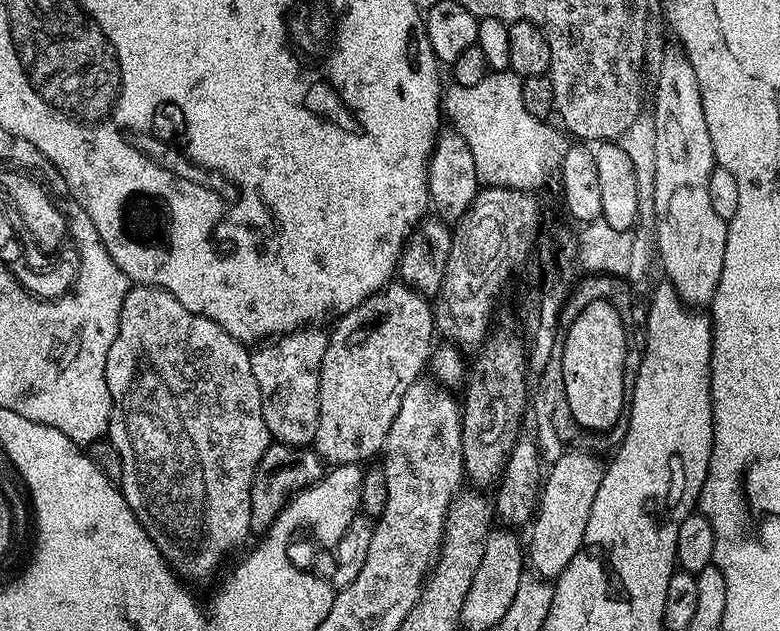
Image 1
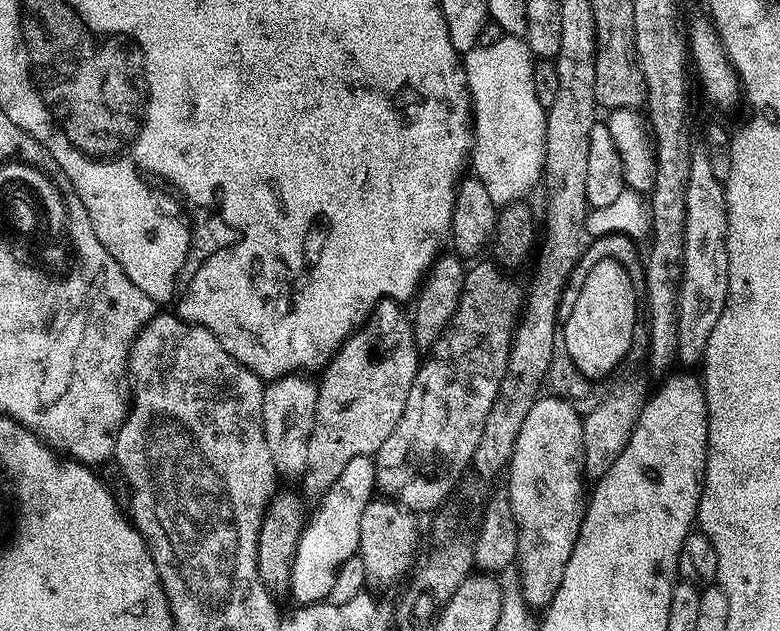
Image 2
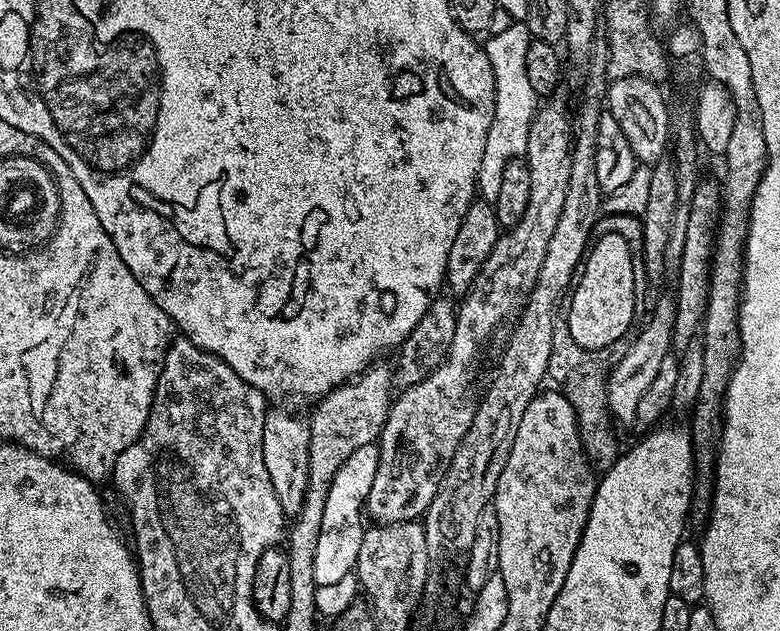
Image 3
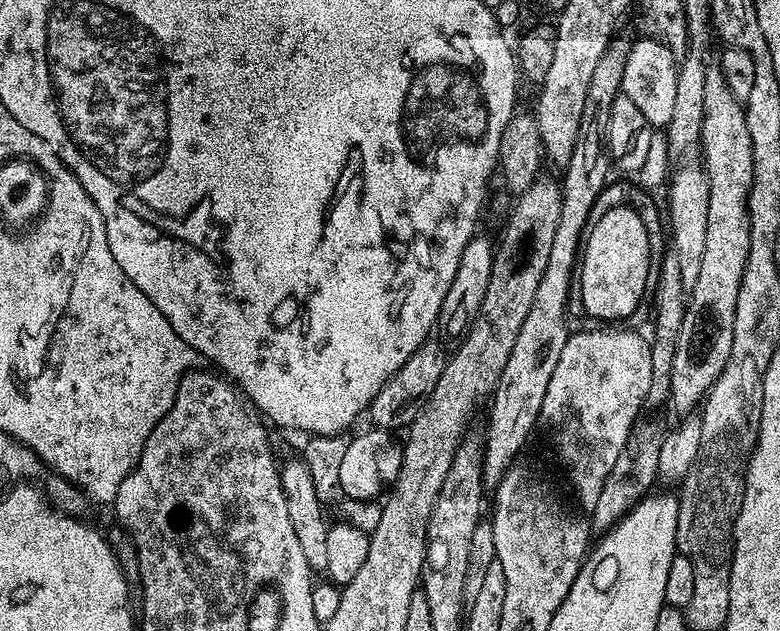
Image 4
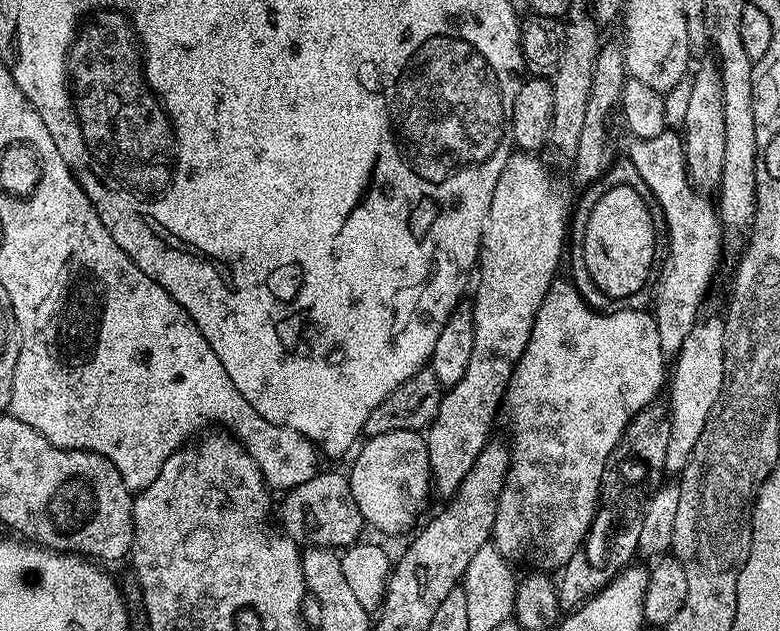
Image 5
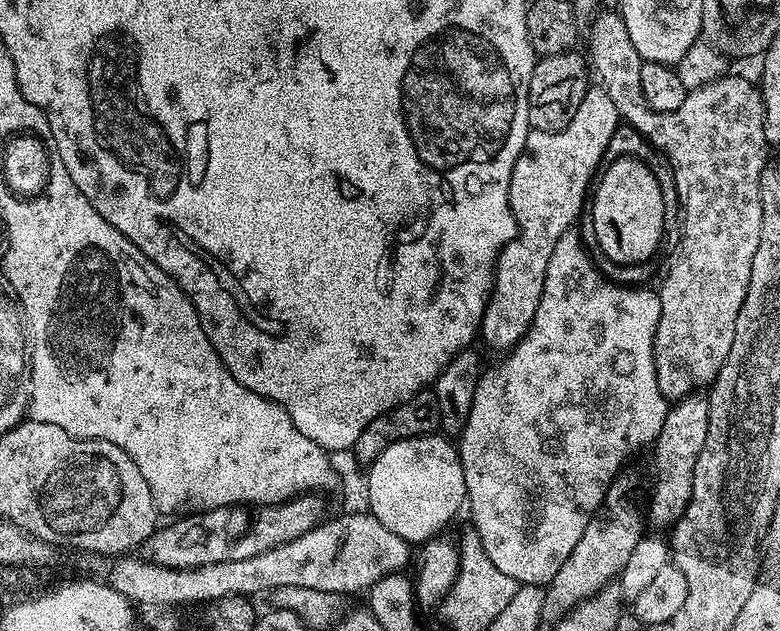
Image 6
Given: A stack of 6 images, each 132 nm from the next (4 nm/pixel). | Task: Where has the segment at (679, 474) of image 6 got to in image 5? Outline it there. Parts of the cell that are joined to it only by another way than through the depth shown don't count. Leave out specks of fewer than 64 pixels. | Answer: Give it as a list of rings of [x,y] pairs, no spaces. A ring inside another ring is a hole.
[[[705,315],[703,318],[697,319],[696,324],[690,330],[690,334],[686,334],[686,342],[682,342],[680,351],[674,357],[674,363],[670,368],[670,387],[667,389],[668,397],[666,403],[668,405],[668,413],[670,414],[670,446],[666,446],[666,462],[664,463],[663,471],[676,472],[675,474],[683,473],[684,467],[690,462],[690,454],[694,450],[694,446],[698,446],[698,437],[702,434],[702,426],[706,426],[706,418],[710,418],[710,410],[714,410],[714,402],[718,402],[718,394],[722,394],[722,386],[724,385],[724,320],[721,317]]]

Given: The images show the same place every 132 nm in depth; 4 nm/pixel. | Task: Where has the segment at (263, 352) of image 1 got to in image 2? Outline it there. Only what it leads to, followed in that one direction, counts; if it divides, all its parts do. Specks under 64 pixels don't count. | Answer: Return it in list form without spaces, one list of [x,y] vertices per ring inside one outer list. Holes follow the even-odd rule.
[[[293,374],[291,376],[279,376],[277,380],[269,380],[265,383],[262,394],[262,430],[266,434],[266,446],[270,446],[270,458],[274,462],[277,473],[281,477],[303,477],[306,470],[306,453],[310,442],[310,430],[314,430],[314,414],[318,402],[318,384],[315,379],[307,380],[307,375]]]

